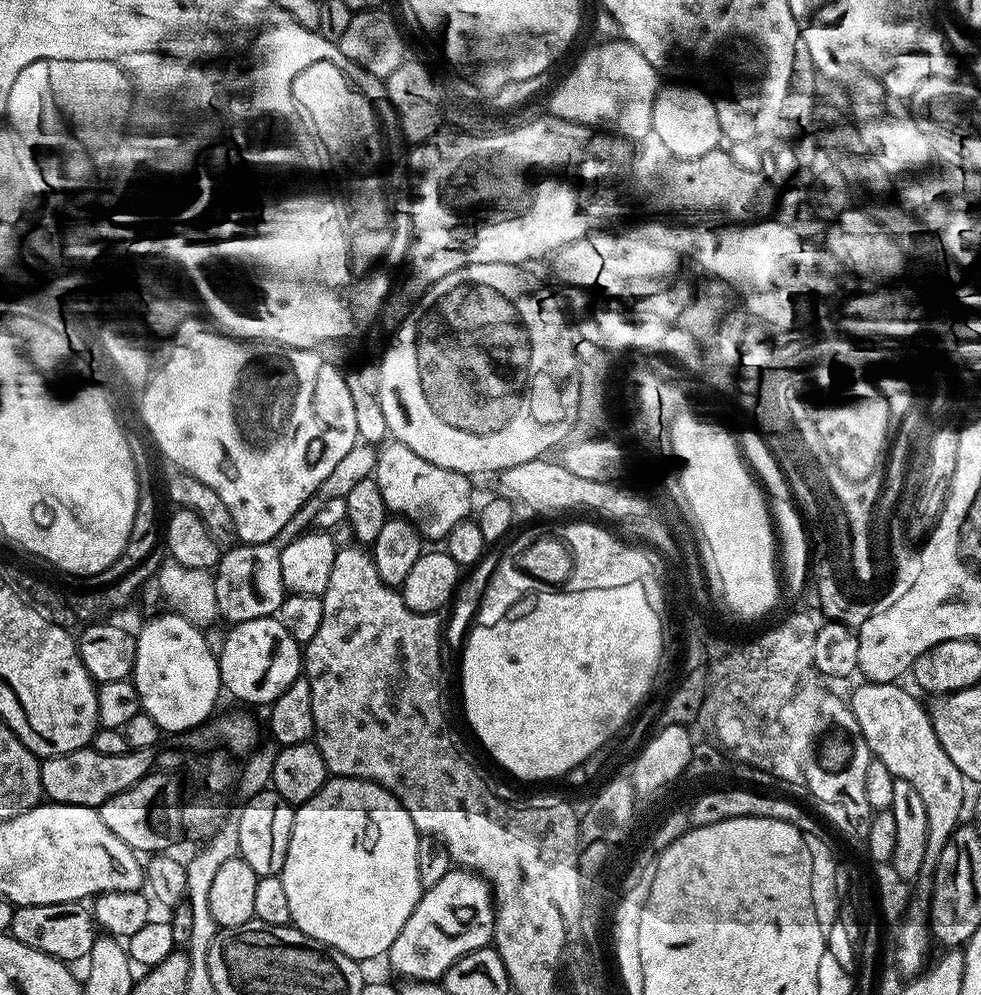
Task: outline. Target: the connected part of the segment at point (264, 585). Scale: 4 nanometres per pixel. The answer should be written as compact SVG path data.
M358 442L334 466L333 472L322 482L314 494L310 496L294 512L289 522L268 543L239 543L229 547L220 557L214 570L215 593L217 595L217 615L228 624L236 625L254 618L274 616L279 613L287 588L282 582L281 550L290 542L307 531L316 521L319 511L326 503L335 498L345 498L362 480L369 479L376 469L377 449L373 445Z

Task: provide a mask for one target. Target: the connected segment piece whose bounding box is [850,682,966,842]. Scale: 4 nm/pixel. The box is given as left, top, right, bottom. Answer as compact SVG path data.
M899 683L860 685L850 695L854 717L861 726L862 734L871 748L871 755L881 760L897 780L910 782L926 805L928 838L932 842L943 842L961 827L960 815L964 812L964 775L950 762L946 750L934 734L929 709L924 708Z

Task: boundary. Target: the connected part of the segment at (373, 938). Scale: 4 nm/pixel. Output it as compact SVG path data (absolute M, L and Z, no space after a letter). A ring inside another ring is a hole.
M332 776L325 780L324 785L318 790L318 794L314 794L292 813L290 846L286 846L286 862L279 874L282 887L288 895L292 924L302 934L314 938L319 944L338 950L357 962L372 960L375 956L383 957L390 950L394 938L398 938L398 934L402 934L402 926L406 926L406 918L410 918L410 914L414 914L414 906L418 906L422 895L418 878L418 854L422 851L420 843L422 843L422 837L416 831L410 814L406 814L406 810L398 802L398 798L389 794L382 785L374 783L373 780L356 780L352 776Z

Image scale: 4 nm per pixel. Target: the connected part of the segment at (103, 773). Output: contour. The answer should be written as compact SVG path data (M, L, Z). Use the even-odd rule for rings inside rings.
M89 746L74 750L70 754L50 756L40 760L40 791L54 804L73 804L99 809L100 805L105 804L110 798L130 790L130 786L138 783L143 776L149 775L156 763L156 754L156 748L134 748L122 754L98 754L98 750Z

